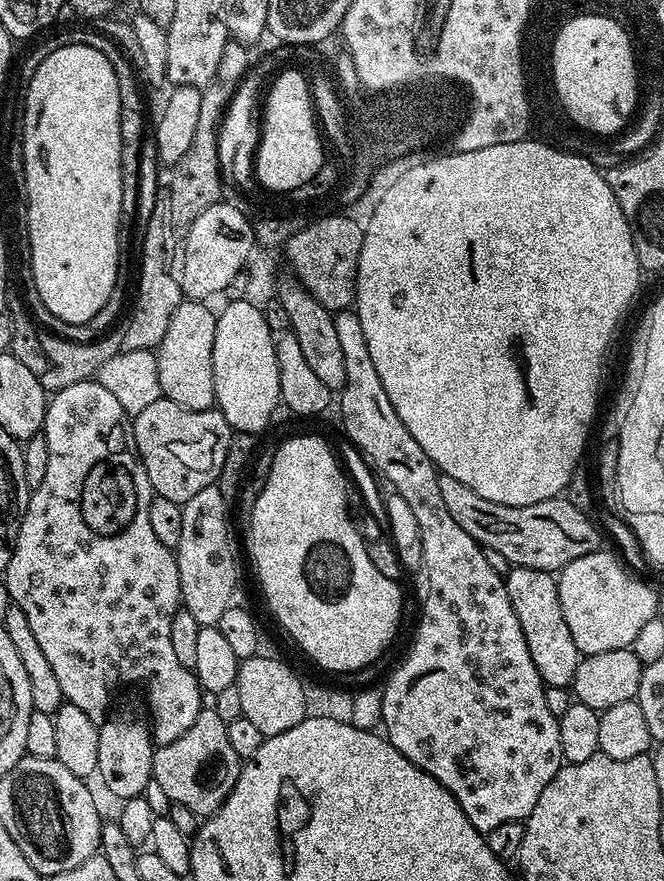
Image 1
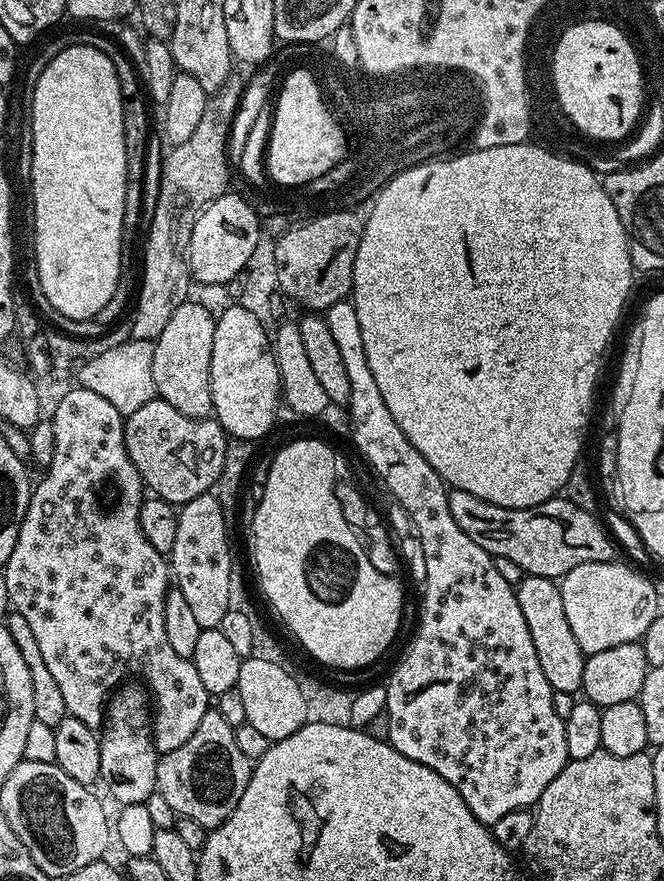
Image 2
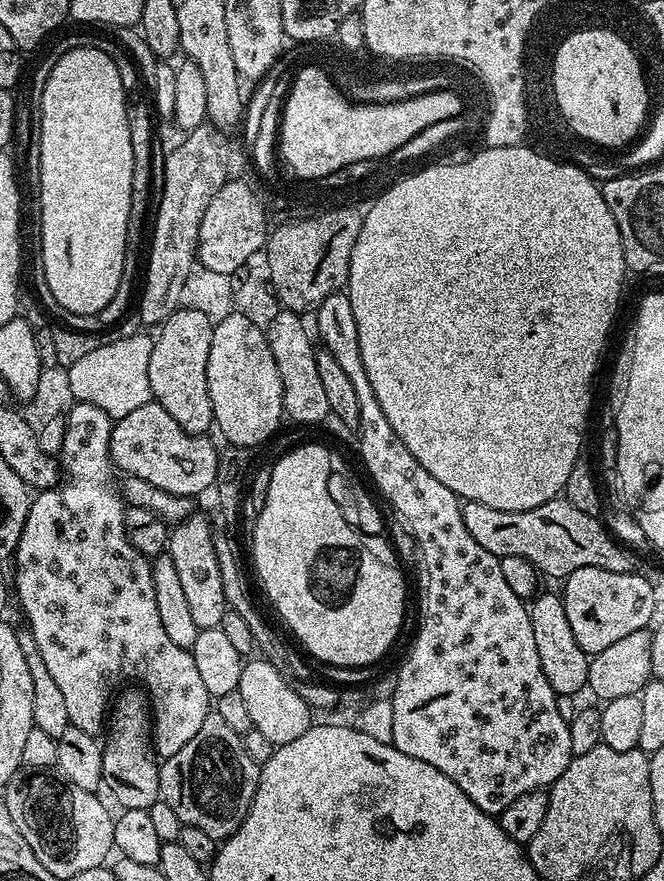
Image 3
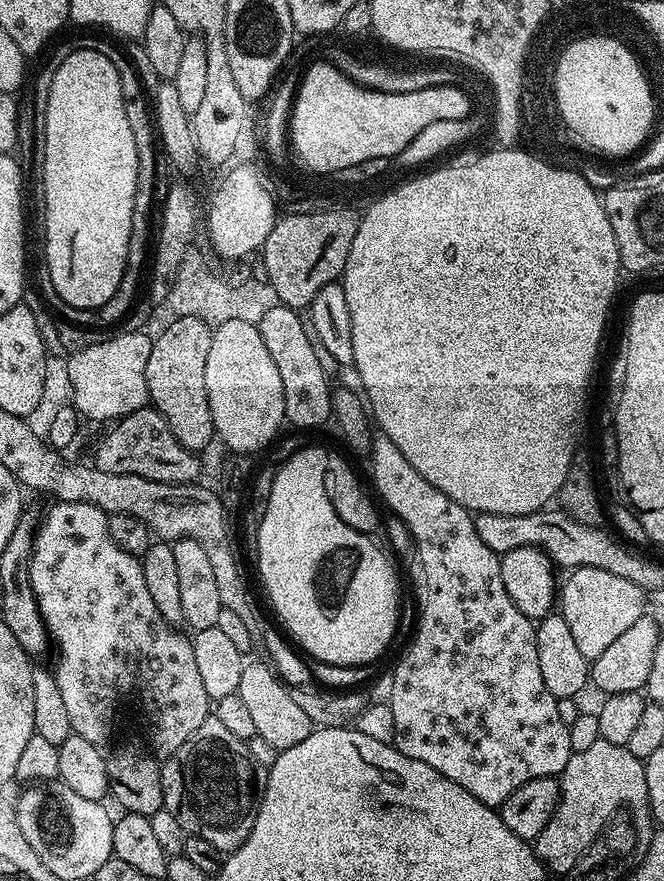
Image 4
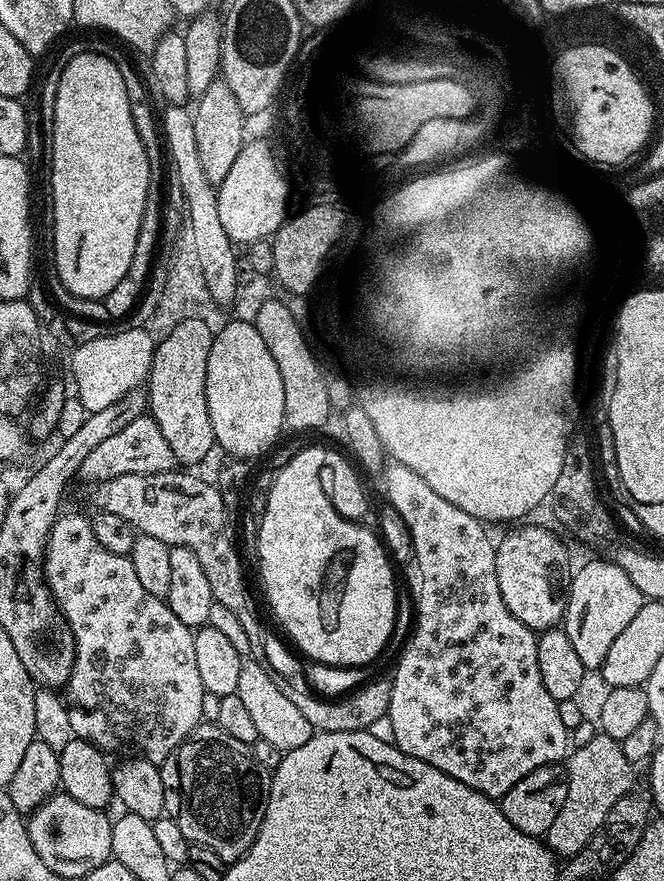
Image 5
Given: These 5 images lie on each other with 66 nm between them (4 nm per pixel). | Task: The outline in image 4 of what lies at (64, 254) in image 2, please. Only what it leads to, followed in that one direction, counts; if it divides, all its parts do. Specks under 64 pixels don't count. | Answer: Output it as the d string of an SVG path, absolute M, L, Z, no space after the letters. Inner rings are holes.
M88 46L88 48L76 48L72 53L68 52L63 57L50 85L45 124L45 216L42 223L42 230L44 230L44 259L42 260L49 268L50 280L54 284L55 295L59 299L64 299L74 308L98 310L107 302L110 294L114 294L114 290L118 290L118 282L122 282L122 274L130 246L130 230L132 229L132 215L134 214L136 187L138 186L138 146L134 146L134 134L130 130L130 122L126 118L126 106L122 98L122 82L118 78L118 70L106 54L100 53L94 46Z

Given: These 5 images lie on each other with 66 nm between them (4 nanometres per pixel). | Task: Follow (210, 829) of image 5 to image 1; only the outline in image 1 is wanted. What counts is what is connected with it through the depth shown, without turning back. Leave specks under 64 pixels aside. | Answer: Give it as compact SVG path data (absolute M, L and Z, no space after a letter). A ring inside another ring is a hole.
M204 706L182 738L174 738L174 742L161 744L153 751L152 778L162 786L169 802L186 806L201 818L213 816L224 805L242 767L240 756L234 754L230 738L226 738L227 729L215 707Z

